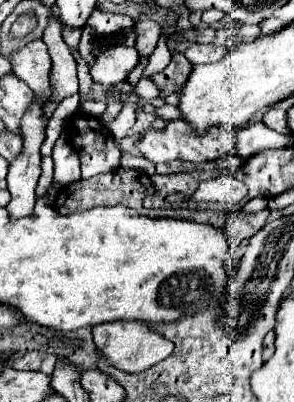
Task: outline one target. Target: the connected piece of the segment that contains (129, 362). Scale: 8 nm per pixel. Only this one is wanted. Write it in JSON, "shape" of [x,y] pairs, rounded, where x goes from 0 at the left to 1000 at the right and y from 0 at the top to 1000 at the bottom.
{"shape":[[[384,799],[384,803],[323,808],[316,848],[323,848],[330,868],[344,873],[344,883],[357,883],[357,893],[384,913],[398,913],[425,928],[480,928],[480,923],[507,918],[514,908],[575,888],[595,863],[575,843],[561,843],[541,828],[527,828],[520,818],[507,818],[507,808],[459,803],[459,799]]]}

